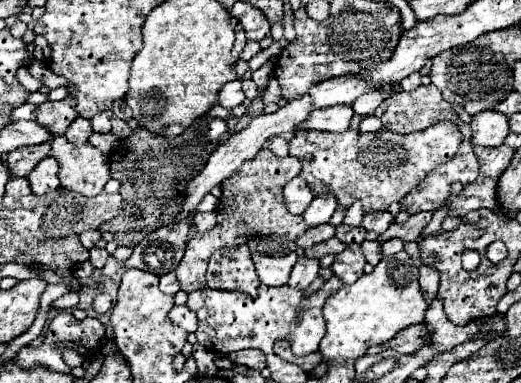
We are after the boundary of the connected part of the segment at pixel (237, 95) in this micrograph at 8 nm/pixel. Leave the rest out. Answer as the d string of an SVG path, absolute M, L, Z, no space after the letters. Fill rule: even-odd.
M237 80L237 82L229 82L229 84L225 84L221 88L217 104L227 108L227 110L231 110L231 108L243 104L243 100L245 100L245 96L243 96L243 90L241 90L241 82Z

